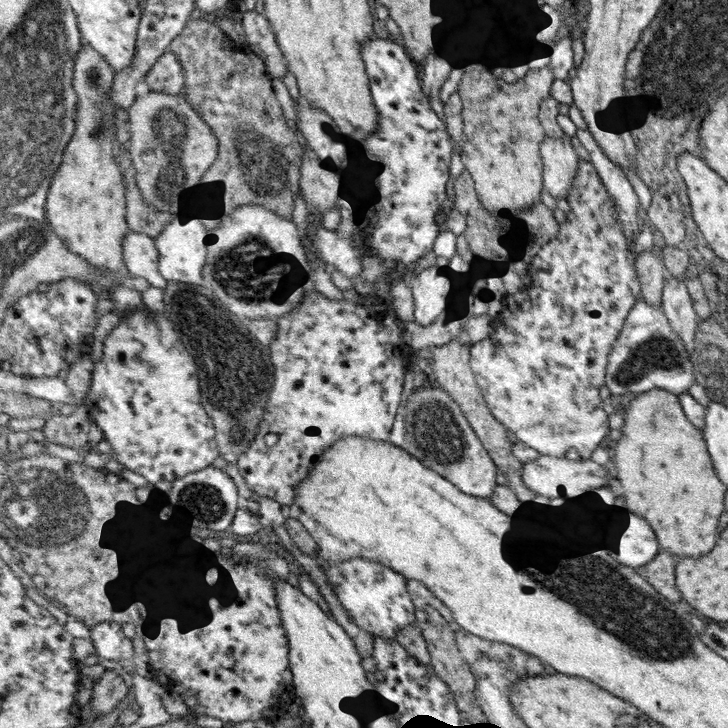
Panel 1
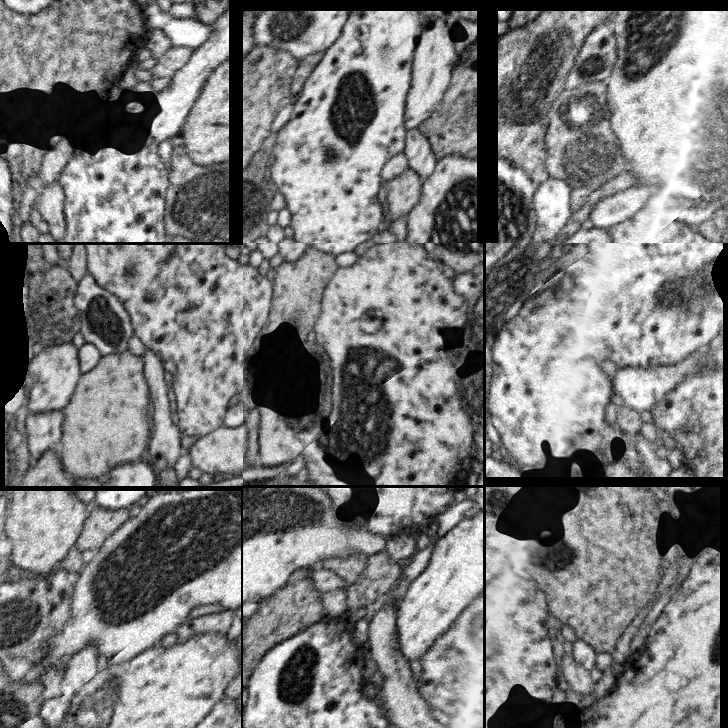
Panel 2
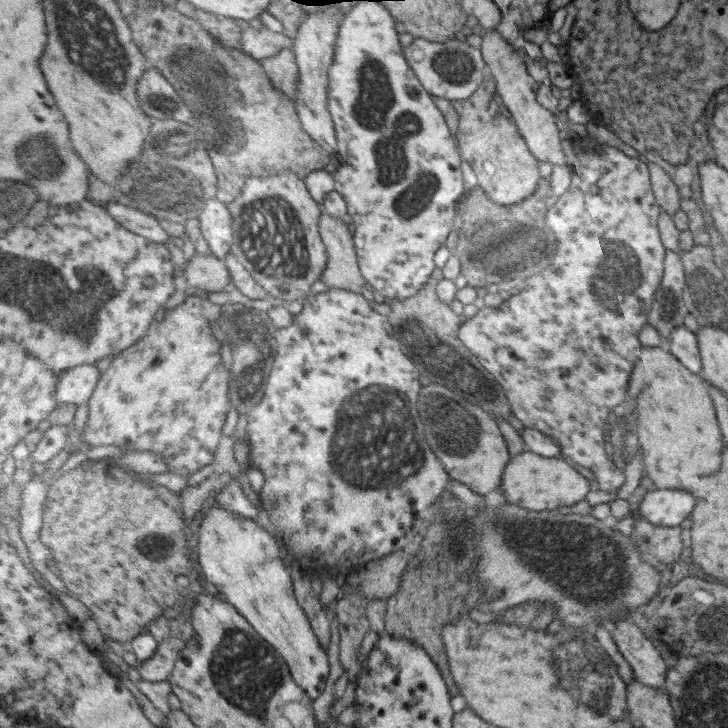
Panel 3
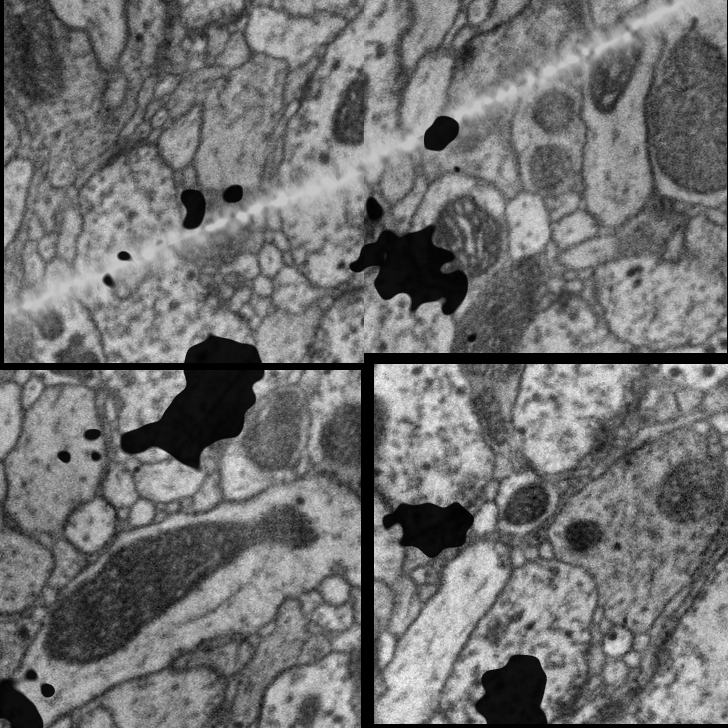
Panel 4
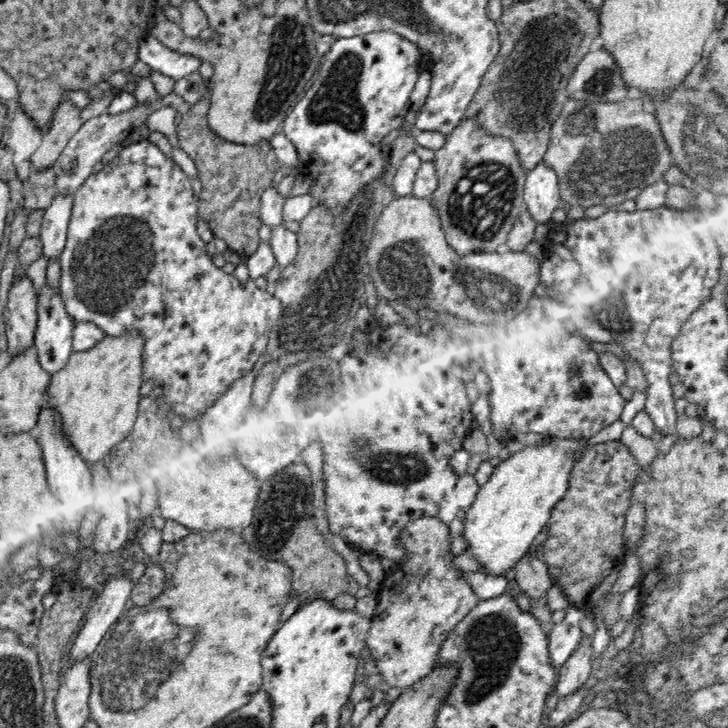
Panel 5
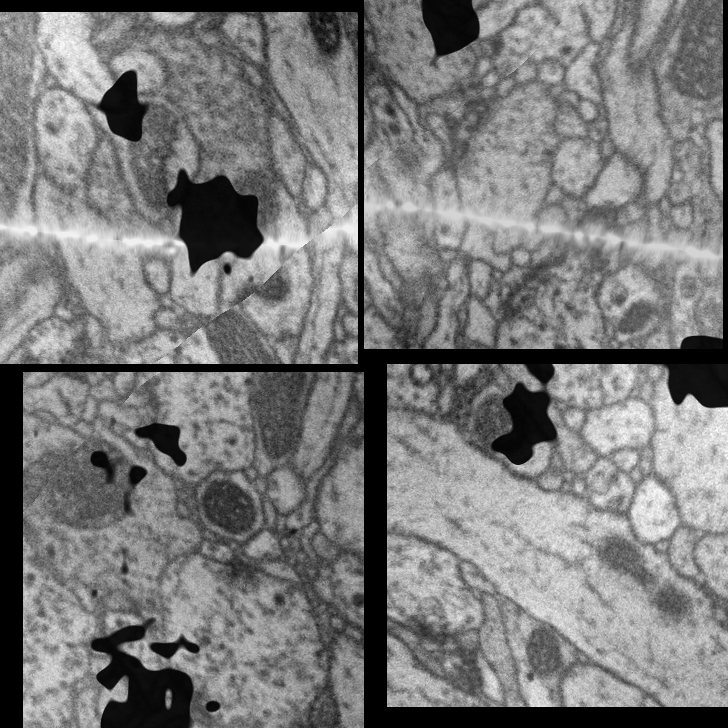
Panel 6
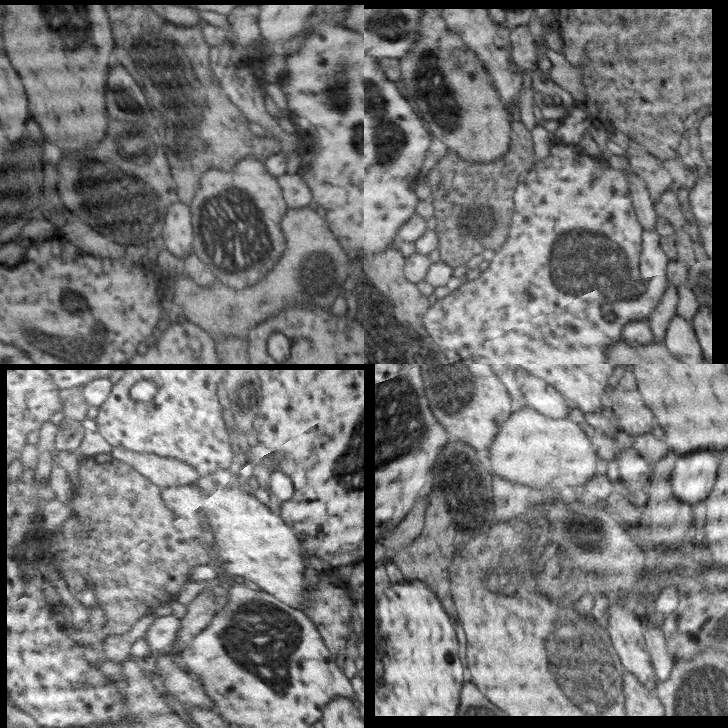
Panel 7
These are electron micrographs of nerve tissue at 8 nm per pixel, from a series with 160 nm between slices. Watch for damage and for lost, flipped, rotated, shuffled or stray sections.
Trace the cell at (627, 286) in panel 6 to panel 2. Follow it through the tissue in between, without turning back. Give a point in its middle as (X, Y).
(104, 323)

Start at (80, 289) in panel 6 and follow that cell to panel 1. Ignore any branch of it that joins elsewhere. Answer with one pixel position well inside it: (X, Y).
(86, 203)

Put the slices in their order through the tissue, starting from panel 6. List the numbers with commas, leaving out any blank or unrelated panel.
6, 1, 4, 2, 3, 7, 5

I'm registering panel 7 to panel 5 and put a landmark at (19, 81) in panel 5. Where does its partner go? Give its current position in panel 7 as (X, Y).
(689, 96)

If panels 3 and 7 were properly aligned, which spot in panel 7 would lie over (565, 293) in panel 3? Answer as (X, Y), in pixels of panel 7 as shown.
(533, 278)

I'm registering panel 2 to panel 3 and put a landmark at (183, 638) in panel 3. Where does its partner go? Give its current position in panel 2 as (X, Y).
(539, 631)

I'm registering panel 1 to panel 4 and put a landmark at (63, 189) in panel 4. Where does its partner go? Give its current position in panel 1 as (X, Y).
(659, 195)

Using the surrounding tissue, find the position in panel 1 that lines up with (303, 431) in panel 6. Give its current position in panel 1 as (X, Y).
(265, 422)

